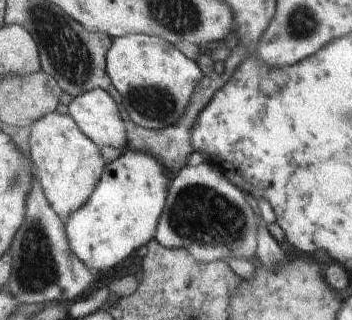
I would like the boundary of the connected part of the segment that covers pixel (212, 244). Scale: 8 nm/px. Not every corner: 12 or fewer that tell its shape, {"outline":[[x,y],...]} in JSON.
{"outline":[[220,168],[172,176],[156,240],[251,261],[255,213]]}

